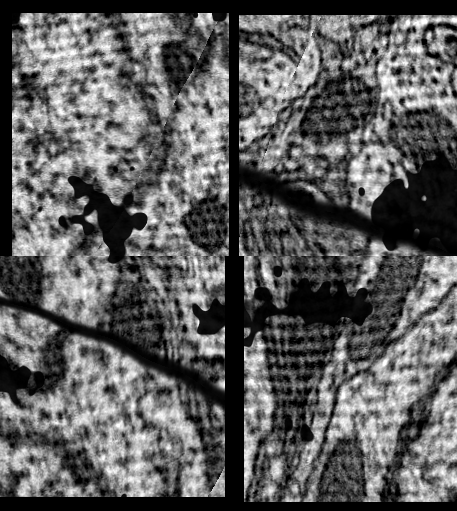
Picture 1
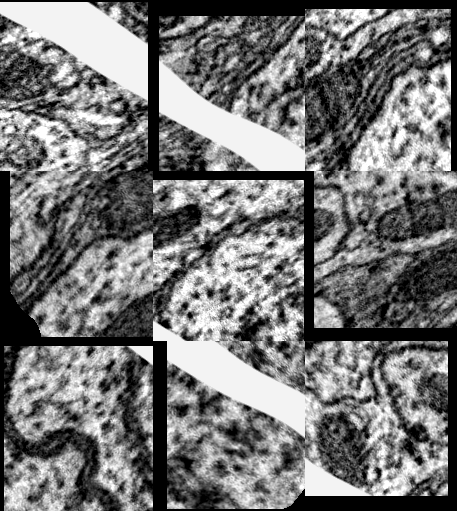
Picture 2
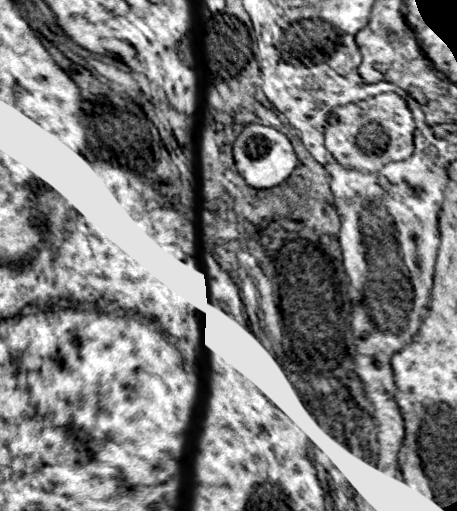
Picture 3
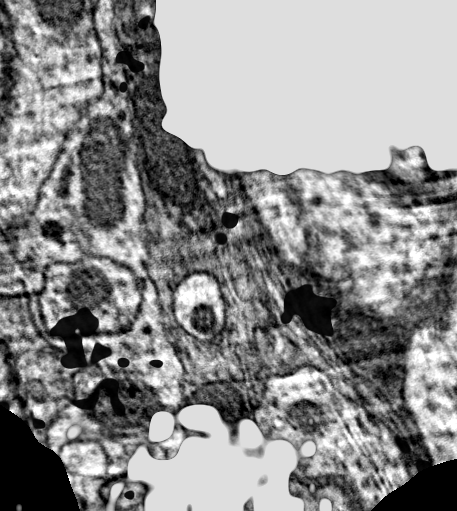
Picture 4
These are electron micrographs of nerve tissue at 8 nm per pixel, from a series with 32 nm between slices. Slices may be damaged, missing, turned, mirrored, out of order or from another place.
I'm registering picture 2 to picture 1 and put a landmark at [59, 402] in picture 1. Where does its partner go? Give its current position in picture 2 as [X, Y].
[89, 423]

